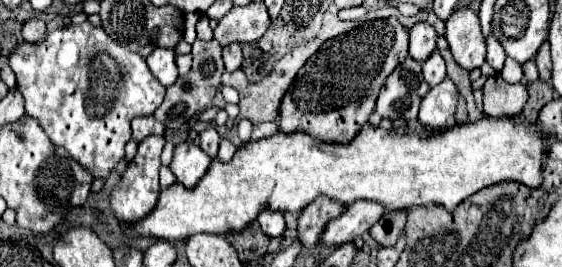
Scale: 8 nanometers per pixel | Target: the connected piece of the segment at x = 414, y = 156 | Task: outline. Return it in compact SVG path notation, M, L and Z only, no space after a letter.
M482 118L478 122L470 122L464 126L456 124L446 132L428 134L428 136L414 134L410 128L382 130L382 128L374 128L372 124L366 124L360 136L354 138L354 144L348 144L348 146L336 146L336 144L326 146L326 144L318 144L316 140L312 140L312 136L306 136L306 134L278 132L272 138L264 138L264 140L248 142L240 146L234 158L226 164L220 162L218 158L212 160L208 172L194 188L184 188L178 182L168 188L162 188L154 210L146 218L138 220L136 224L130 224L130 226L124 224L124 228L138 236L168 240L168 242L188 240L198 232L228 236L228 234L242 232L266 208L270 208L272 212L296 214L296 212L302 212L318 196L336 200L342 206L350 206L356 200L370 200L370 202L382 204L388 210L408 210L412 206L426 206L426 204L440 204L446 210L454 210L460 202L464 202L472 194L504 180L514 180L530 188L538 188L538 184L542 184L540 170L542 170L544 152L546 152L544 136L542 134L530 136L526 132L526 124L514 126L512 118L510 120Z

